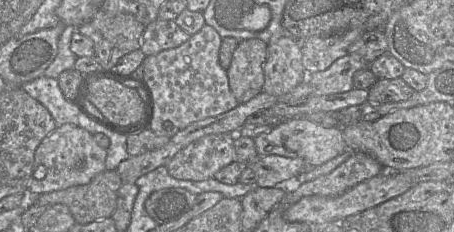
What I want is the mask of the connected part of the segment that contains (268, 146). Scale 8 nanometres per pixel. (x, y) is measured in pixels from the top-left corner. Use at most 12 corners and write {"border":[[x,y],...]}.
{"border":[[285,119],[253,139],[259,156],[308,167],[349,151],[341,128]]}

